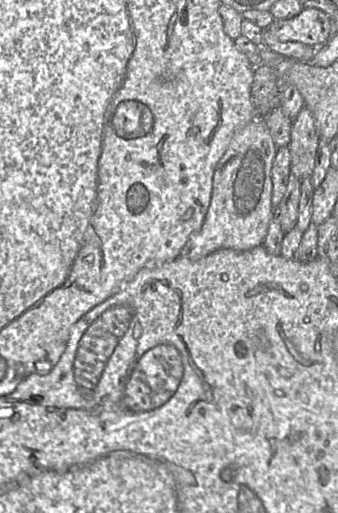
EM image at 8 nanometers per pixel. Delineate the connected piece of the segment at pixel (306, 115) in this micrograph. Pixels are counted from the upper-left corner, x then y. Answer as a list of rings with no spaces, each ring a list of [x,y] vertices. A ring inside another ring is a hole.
[[[304,106],[293,120],[288,145],[291,155],[291,173],[300,181],[311,178],[315,168],[320,137],[311,111]]]

